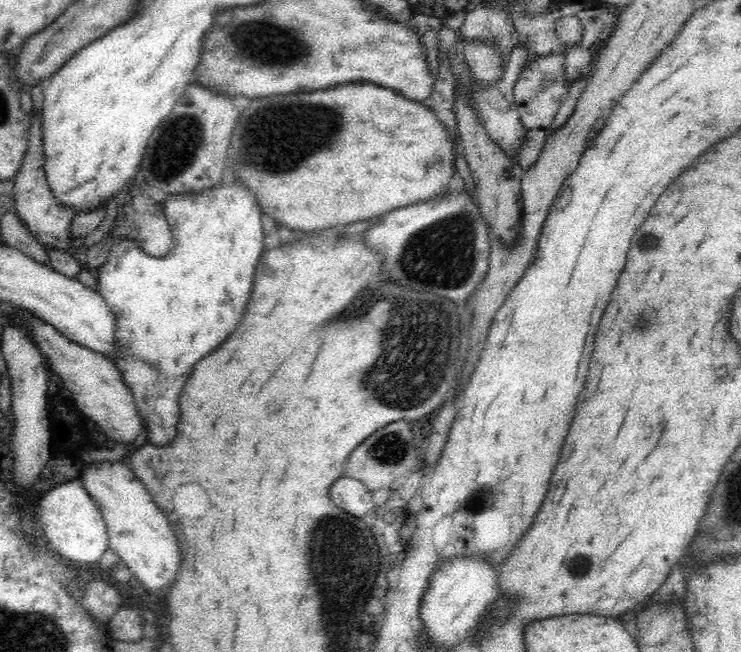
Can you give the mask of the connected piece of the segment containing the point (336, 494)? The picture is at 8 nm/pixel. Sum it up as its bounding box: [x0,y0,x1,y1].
[329,474,374,518]

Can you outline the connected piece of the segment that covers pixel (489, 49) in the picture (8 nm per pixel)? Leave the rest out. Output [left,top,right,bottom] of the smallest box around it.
[463,41,504,86]

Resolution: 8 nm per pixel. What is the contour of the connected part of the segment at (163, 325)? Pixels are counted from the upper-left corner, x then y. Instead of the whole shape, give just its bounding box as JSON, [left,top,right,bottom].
[94,178,266,447]

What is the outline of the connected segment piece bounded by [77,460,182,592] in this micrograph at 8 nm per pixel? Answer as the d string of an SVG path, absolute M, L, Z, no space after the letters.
M124 460L84 463L77 478L104 517L110 550L127 564L134 578L140 580L148 592L160 592L174 584L182 564L176 535L166 515L128 463Z

